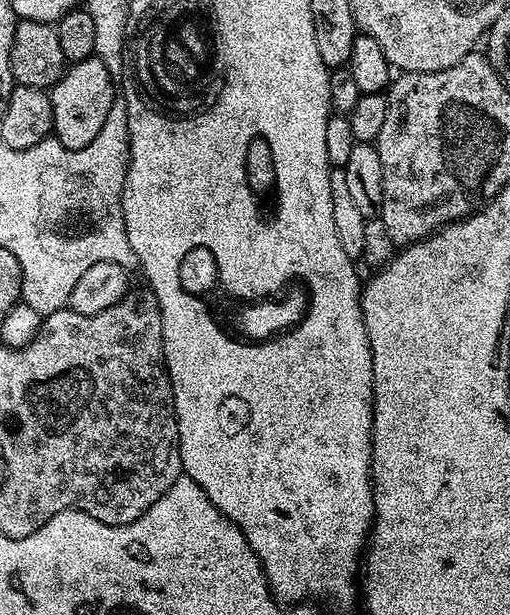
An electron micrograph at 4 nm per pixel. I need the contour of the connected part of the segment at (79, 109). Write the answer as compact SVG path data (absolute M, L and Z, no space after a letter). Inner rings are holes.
M94 56L72 63L65 75L49 90L53 134L57 141L63 143L68 150L87 148L87 144L99 136L103 124L107 124L107 112L111 112L114 93L115 80L111 72L107 72L107 64L103 64L101 58Z

